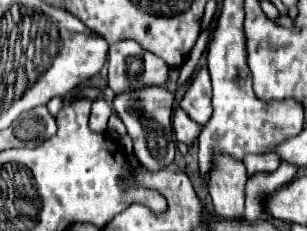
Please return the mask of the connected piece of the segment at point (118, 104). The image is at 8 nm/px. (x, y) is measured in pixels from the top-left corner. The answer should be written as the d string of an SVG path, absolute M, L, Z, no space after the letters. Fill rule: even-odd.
M163 87L141 89L133 93L121 93L113 101L115 113L125 123L129 137L133 139L133 153L137 161L147 171L161 171L175 161L175 137L171 127L171 109L173 109L173 95L167 93Z

